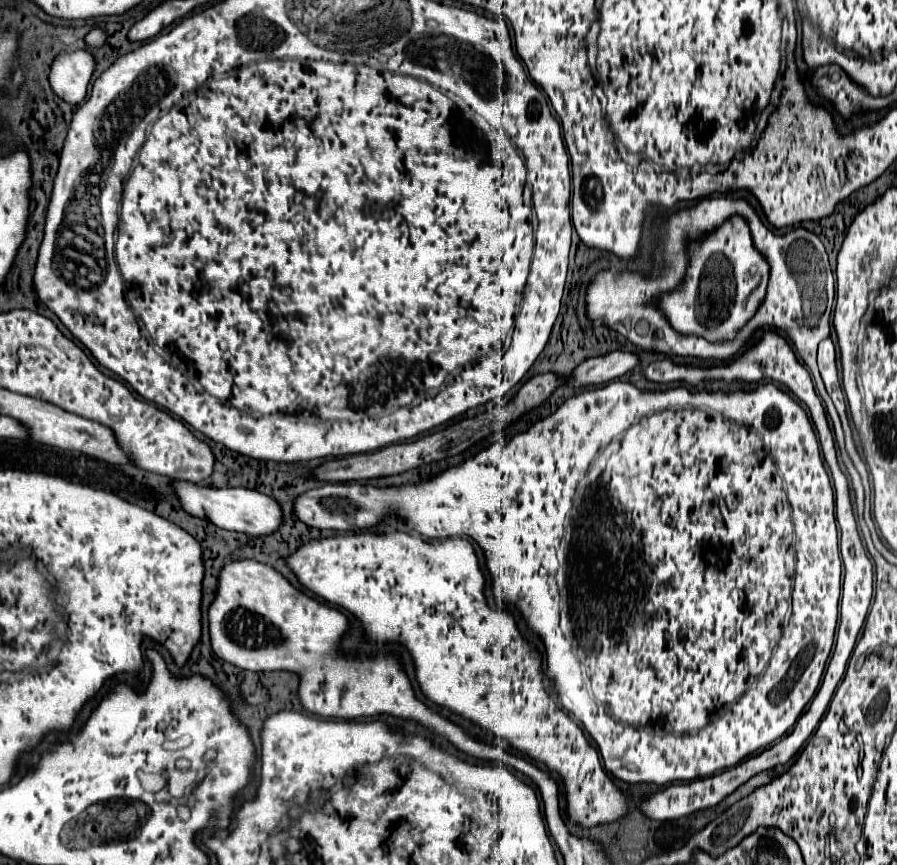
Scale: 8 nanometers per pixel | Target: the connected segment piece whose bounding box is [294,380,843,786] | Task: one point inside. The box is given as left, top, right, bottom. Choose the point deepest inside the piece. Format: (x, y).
(709, 576)

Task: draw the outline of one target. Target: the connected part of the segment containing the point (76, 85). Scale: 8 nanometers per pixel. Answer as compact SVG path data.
M90 50L62 52L50 66L50 86L68 104L80 104L94 74L96 58Z

